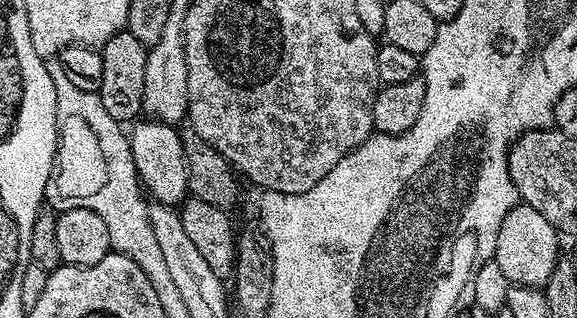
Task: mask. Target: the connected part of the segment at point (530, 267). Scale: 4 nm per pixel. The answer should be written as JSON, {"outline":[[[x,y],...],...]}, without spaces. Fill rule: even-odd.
{"outline":[[[519,204],[513,206],[504,216],[504,224],[500,224],[500,232],[496,236],[496,252],[493,261],[500,264],[504,276],[515,286],[545,287],[548,276],[552,276],[552,268],[556,268],[560,251],[558,251],[558,238],[560,231],[536,208]]]}

